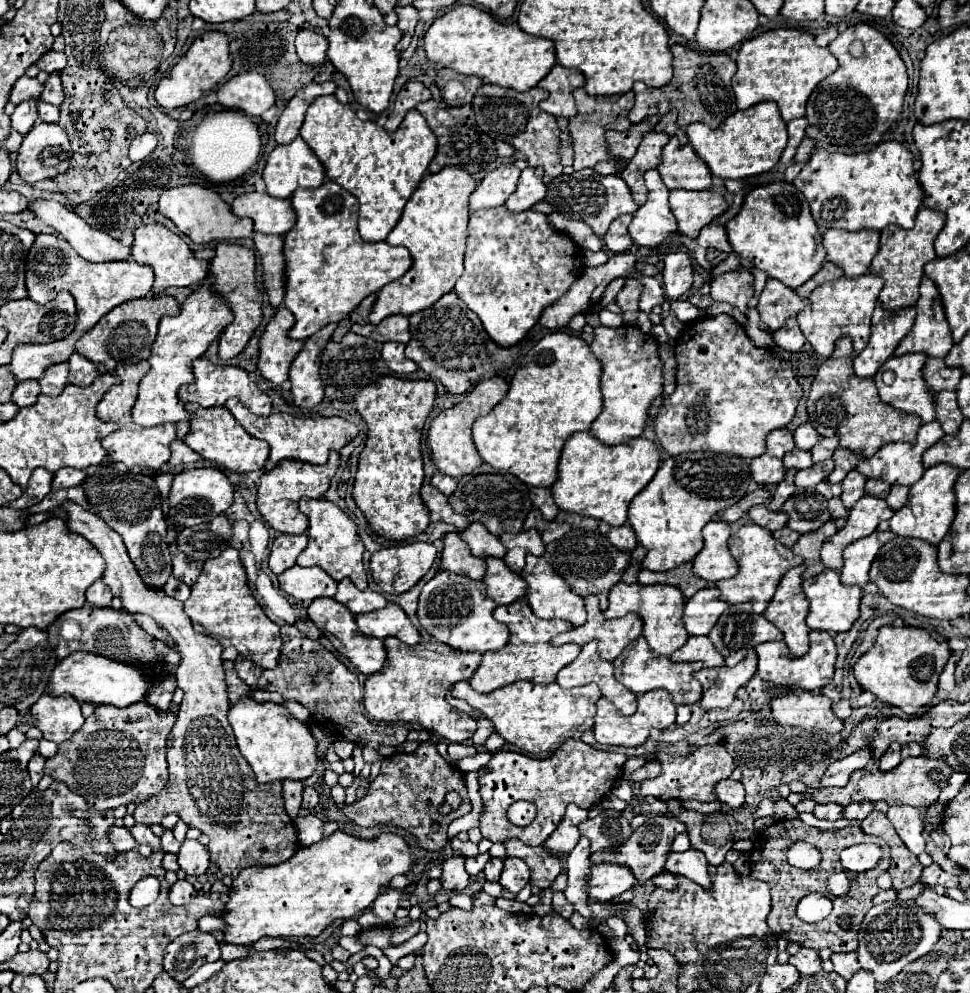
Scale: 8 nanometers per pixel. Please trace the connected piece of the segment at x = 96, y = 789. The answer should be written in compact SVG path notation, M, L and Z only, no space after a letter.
M146 701L134 703L126 709L114 705L98 705L96 711L84 721L84 725L66 741L58 745L58 753L52 759L46 759L44 773L52 775L58 781L64 781L74 793L82 795L92 809L116 809L118 805L140 805L152 795L158 795L168 781L168 763L166 763L166 737L176 721L174 711L158 711Z

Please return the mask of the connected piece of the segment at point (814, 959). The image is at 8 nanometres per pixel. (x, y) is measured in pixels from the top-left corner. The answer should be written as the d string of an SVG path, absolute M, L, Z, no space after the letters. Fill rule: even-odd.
M806 947L800 953L792 955L790 957L790 963L800 973L804 973L804 975L814 975L814 973L822 971L822 959L820 959L820 955L816 951L812 951L812 949L806 949Z

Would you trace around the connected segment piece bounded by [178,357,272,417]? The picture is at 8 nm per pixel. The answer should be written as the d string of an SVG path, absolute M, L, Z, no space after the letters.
M200 357L194 361L194 383L192 385L184 385L180 391L178 391L178 397L182 403L198 403L202 407L214 407L214 405L224 405L226 399L230 397L238 397L242 401L242 405L246 409L250 409L254 415L270 415L272 413L272 401L270 397L260 391L256 387L256 383L250 381L248 373L240 367L232 367L232 365L214 365L212 361Z

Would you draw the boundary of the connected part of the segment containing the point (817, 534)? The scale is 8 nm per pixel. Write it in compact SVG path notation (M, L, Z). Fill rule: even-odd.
M826 521L818 531L810 531L806 535L800 535L800 539L792 547L792 551L794 551L794 555L800 555L804 559L804 565L806 565L804 577L814 577L824 569L824 565L820 561L820 547L836 531L838 531L836 525L832 521Z

